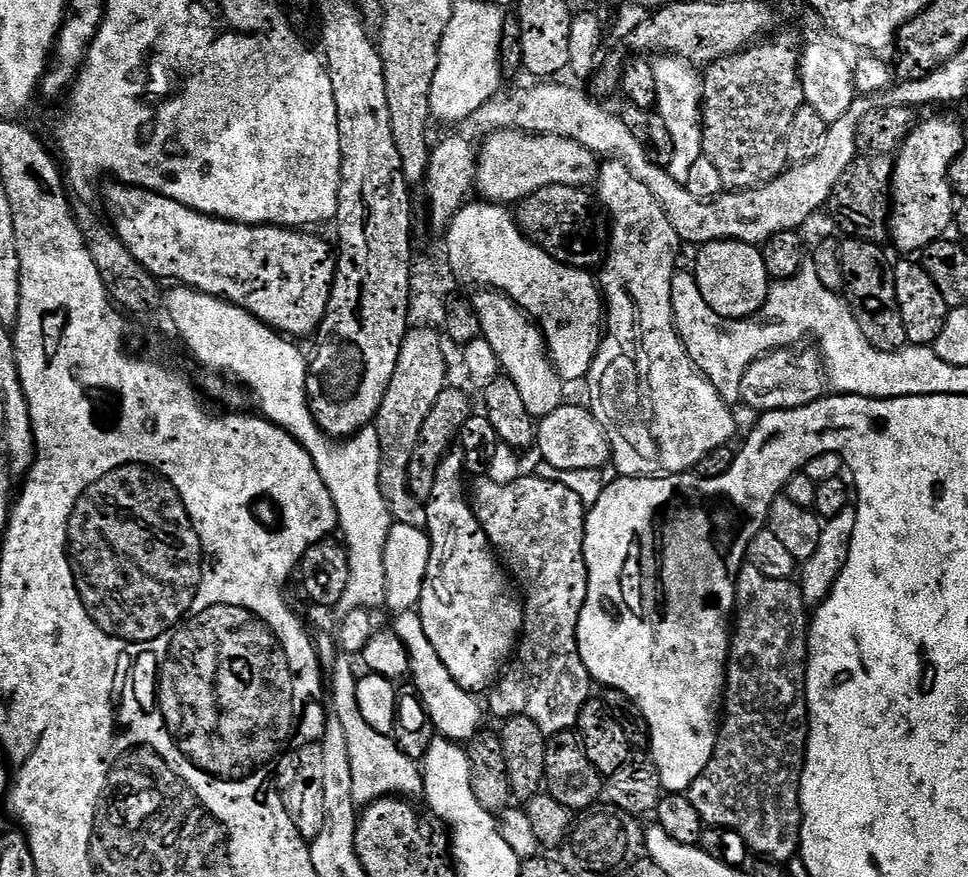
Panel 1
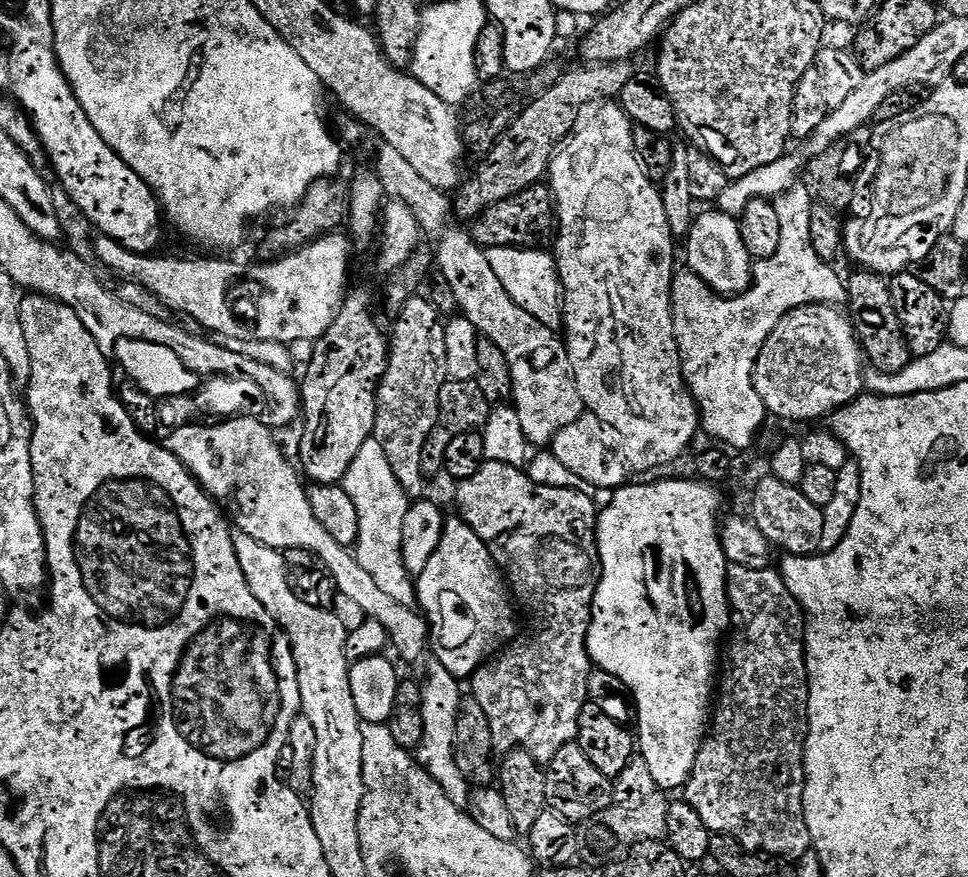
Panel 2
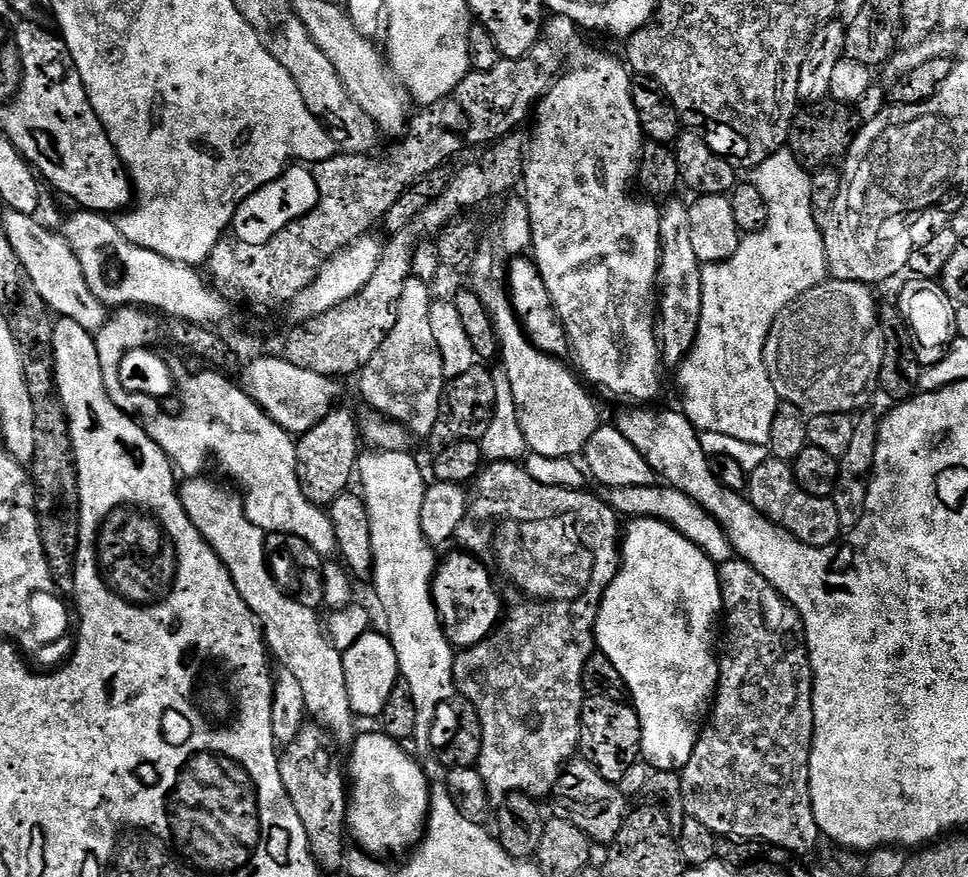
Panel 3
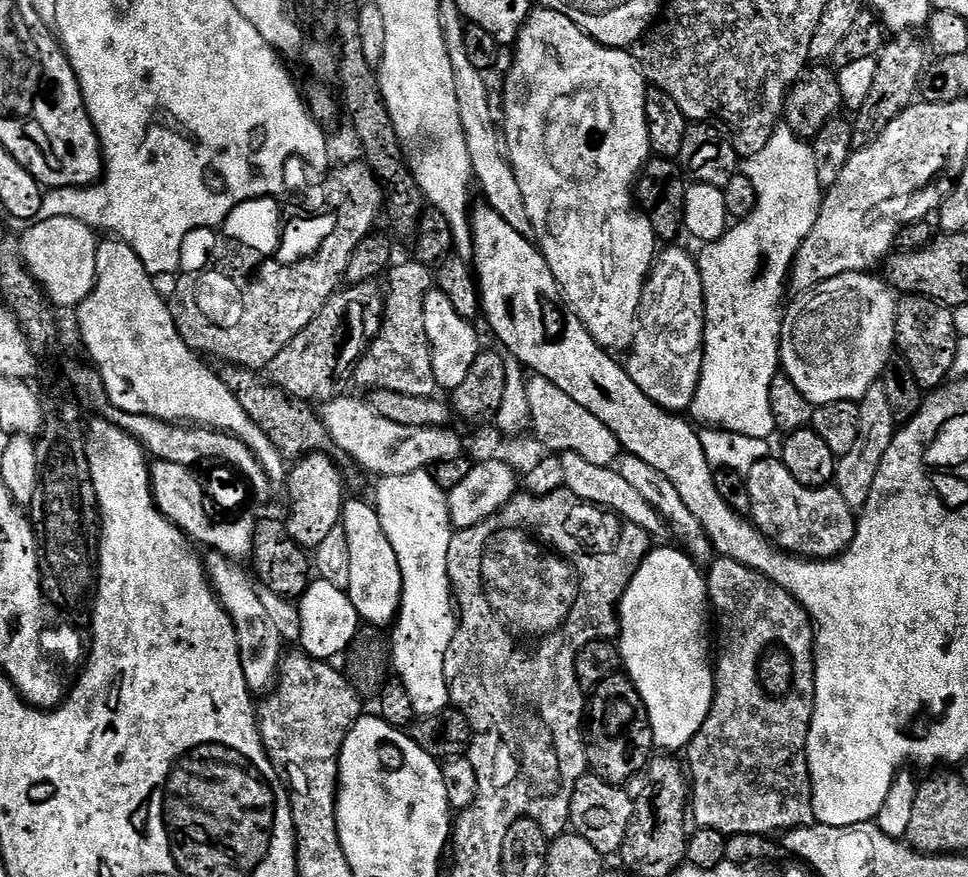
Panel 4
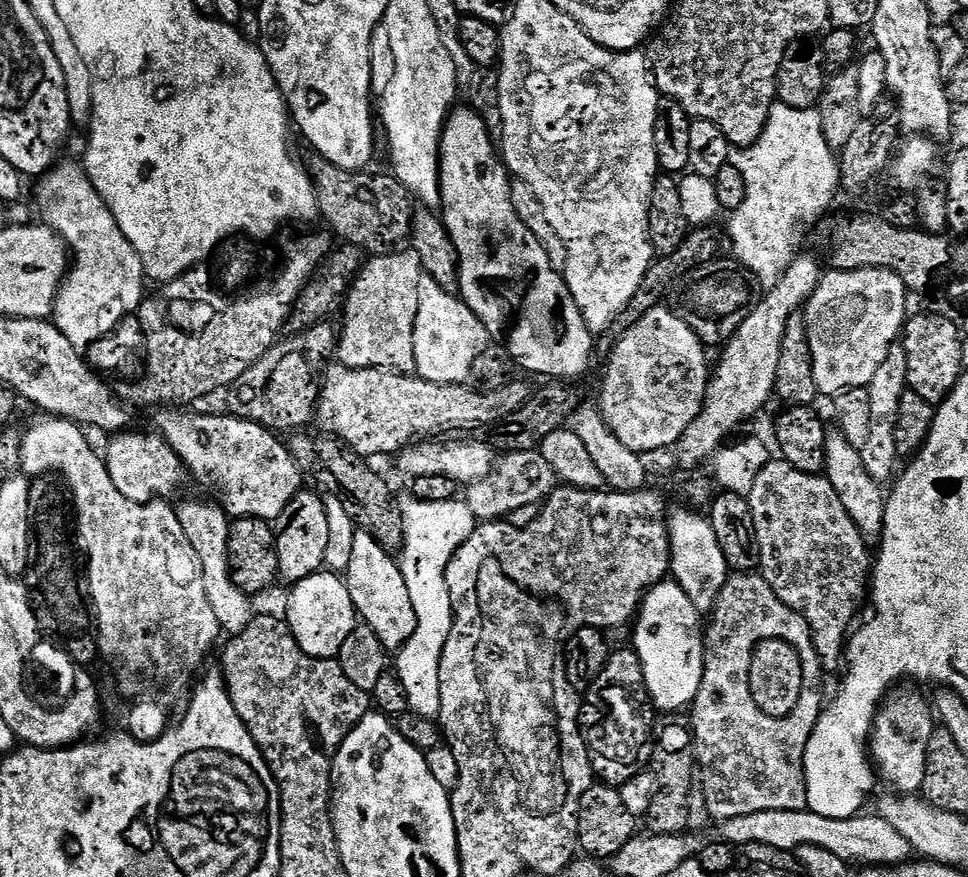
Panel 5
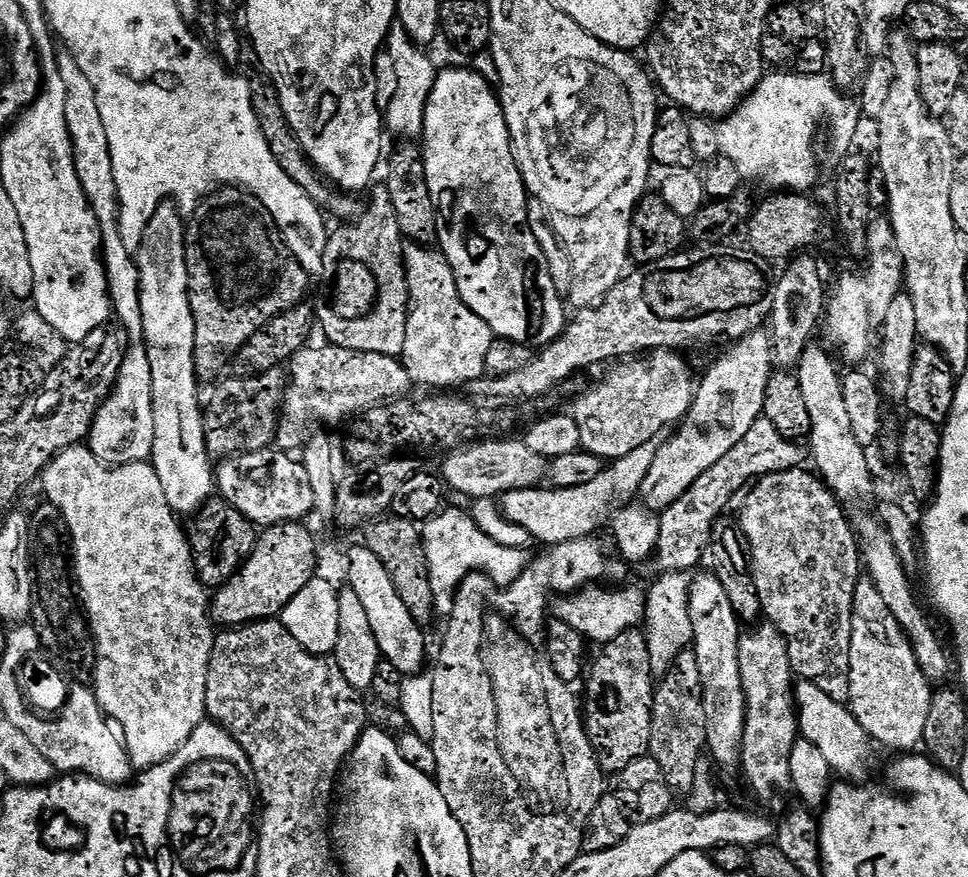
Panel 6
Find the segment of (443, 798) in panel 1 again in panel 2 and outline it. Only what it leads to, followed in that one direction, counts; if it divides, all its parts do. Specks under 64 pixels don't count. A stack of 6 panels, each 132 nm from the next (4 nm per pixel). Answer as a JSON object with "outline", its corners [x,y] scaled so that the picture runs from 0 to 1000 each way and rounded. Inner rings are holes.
{"outline":[[[447,761],[442,771],[442,781],[438,784],[438,799],[432,803],[438,831],[436,844],[432,849],[432,868],[444,884],[456,894],[457,901],[466,910],[468,916],[479,919],[485,916],[486,895],[477,885],[470,868],[471,824],[474,821],[474,807],[477,797],[475,789],[476,777],[466,771],[460,762]]]}

